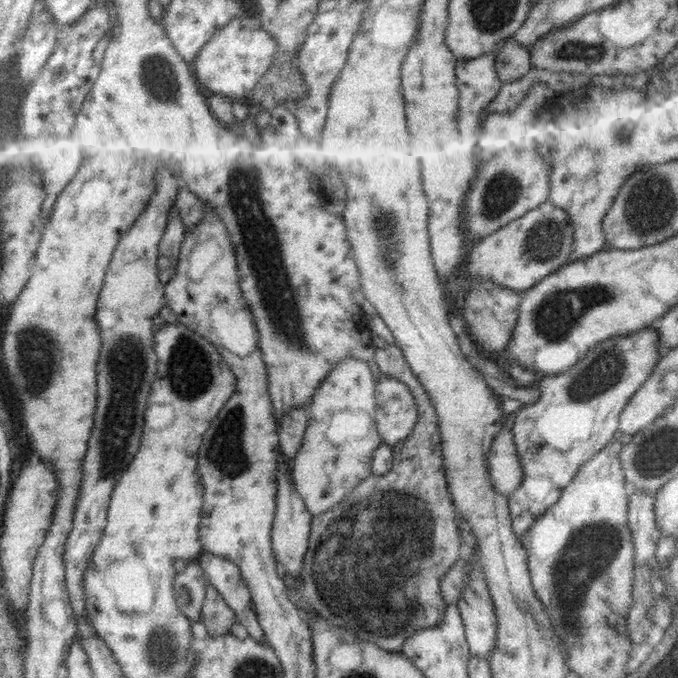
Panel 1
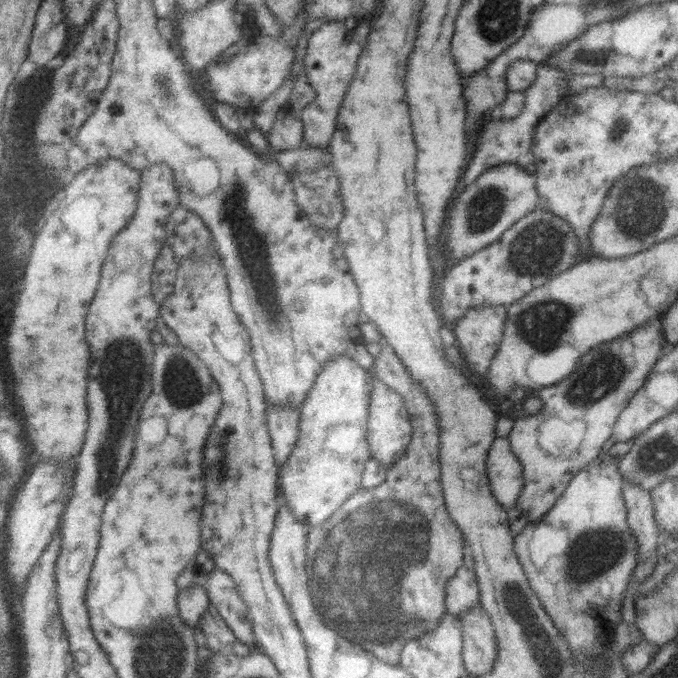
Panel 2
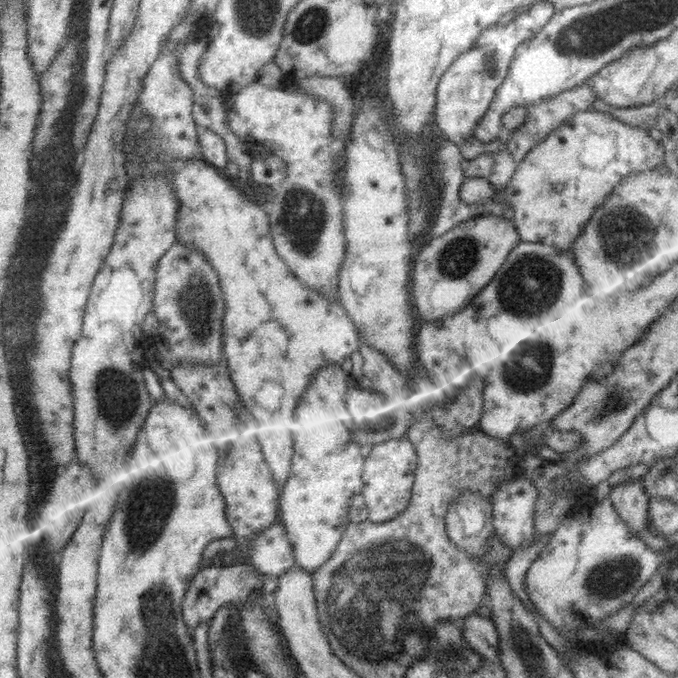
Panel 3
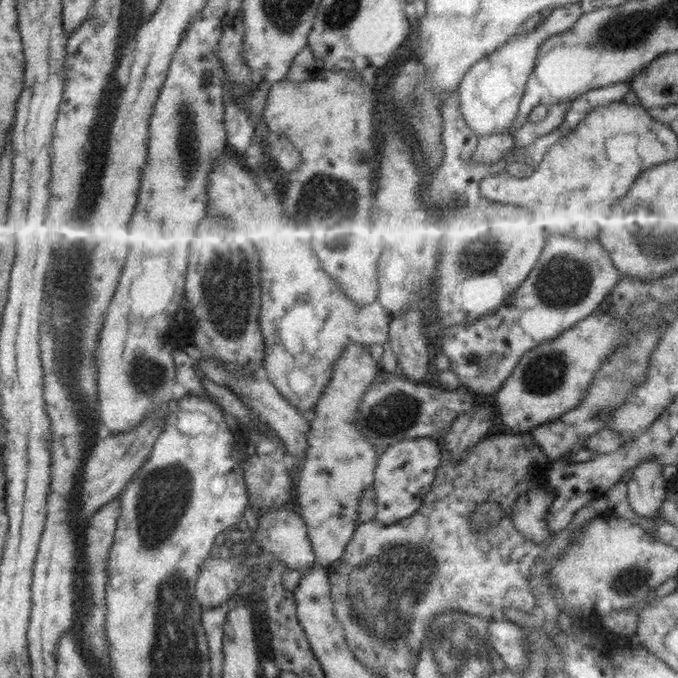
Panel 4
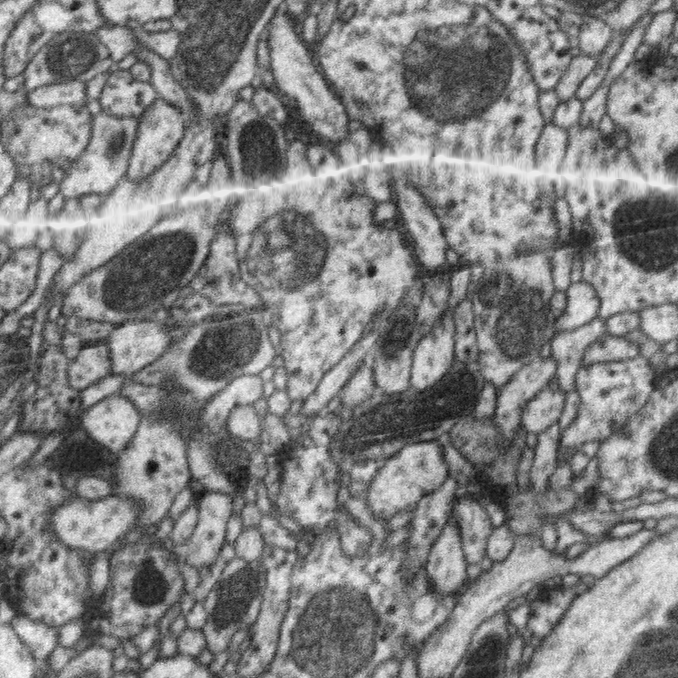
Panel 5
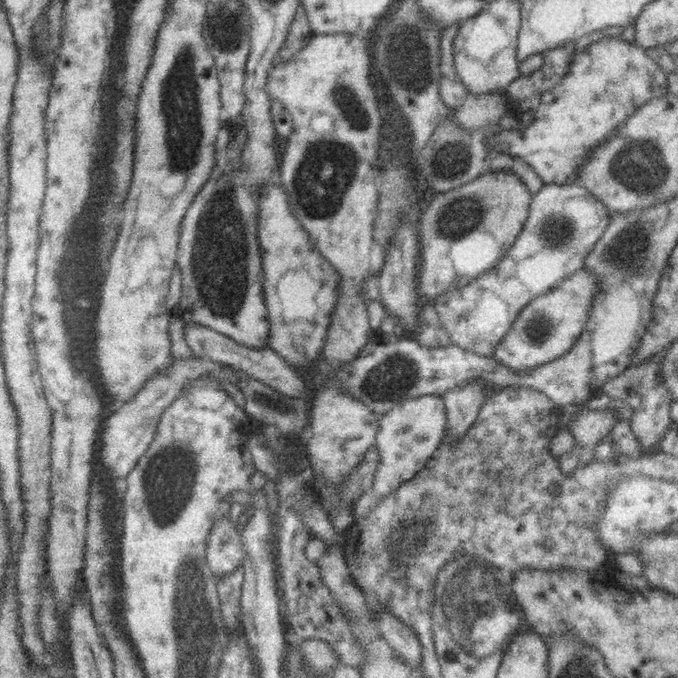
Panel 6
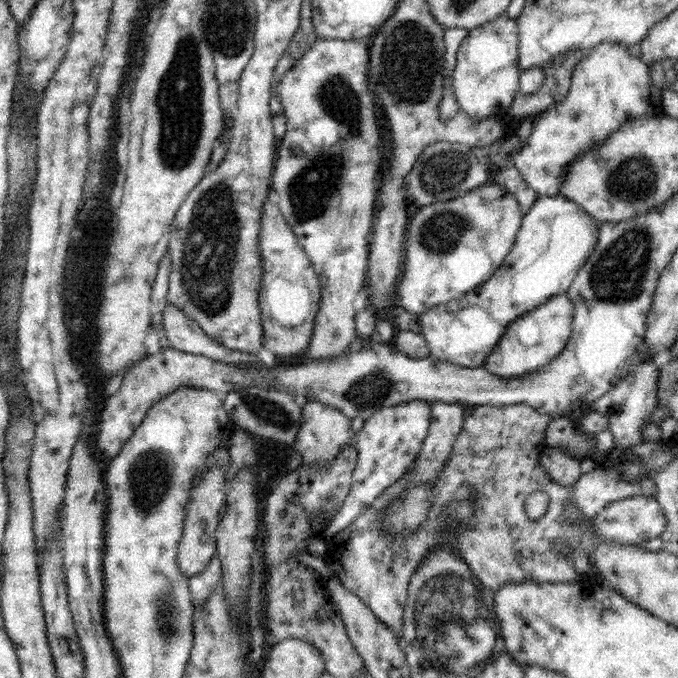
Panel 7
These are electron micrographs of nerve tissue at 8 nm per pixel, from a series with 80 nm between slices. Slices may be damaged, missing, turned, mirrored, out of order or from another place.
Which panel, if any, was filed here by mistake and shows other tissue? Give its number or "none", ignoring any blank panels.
5

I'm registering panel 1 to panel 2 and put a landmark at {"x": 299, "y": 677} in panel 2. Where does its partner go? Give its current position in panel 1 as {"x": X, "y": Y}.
{"x": 303, "y": 665}

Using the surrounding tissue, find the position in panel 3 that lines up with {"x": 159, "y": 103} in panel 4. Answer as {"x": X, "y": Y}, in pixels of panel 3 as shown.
{"x": 135, "y": 119}

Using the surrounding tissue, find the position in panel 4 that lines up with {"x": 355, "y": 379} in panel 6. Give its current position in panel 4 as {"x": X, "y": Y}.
{"x": 354, "y": 415}

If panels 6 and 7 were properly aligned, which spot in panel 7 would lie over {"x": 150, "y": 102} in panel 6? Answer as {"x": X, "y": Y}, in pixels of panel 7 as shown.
{"x": 146, "y": 99}

